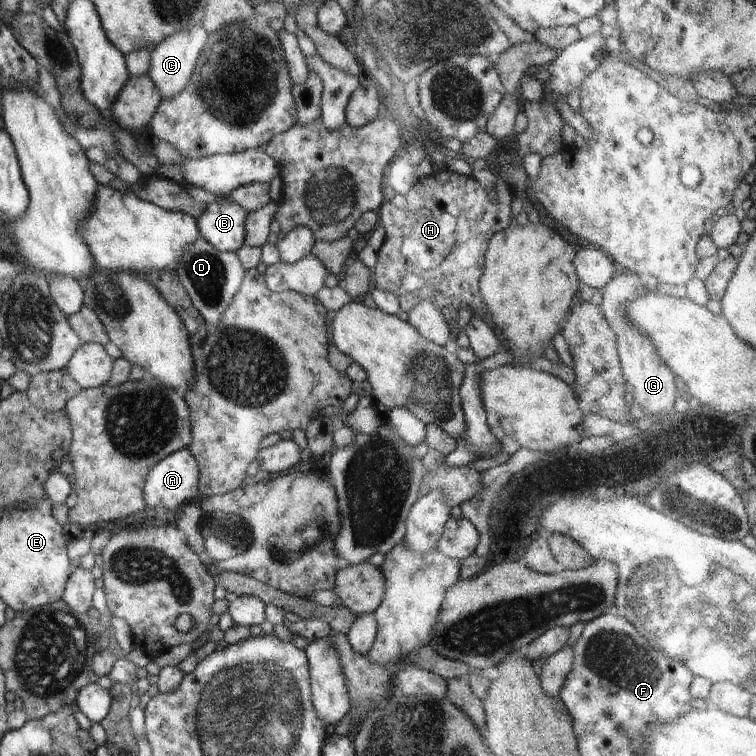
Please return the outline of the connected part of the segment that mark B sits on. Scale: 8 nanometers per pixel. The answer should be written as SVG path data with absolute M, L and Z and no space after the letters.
M218 198L205 206L197 220L200 235L220 251L236 251L243 245L247 210L231 198Z

